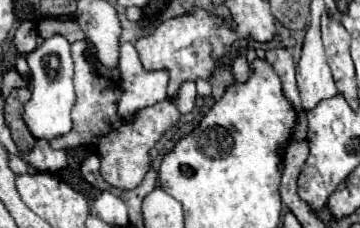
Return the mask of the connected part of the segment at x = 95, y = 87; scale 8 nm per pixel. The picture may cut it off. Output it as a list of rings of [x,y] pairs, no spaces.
[[[77,41],[71,45],[71,56],[74,62],[74,86],[77,90],[77,102],[73,108],[73,130],[65,138],[57,138],[51,144],[55,150],[69,150],[80,146],[93,147],[101,158],[101,176],[113,188],[119,190],[133,190],[141,184],[145,174],[149,172],[151,158],[149,148],[173,128],[179,120],[179,110],[171,102],[157,102],[153,106],[137,110],[131,120],[119,116],[119,82],[99,76],[92,64],[84,56],[87,41]]]

